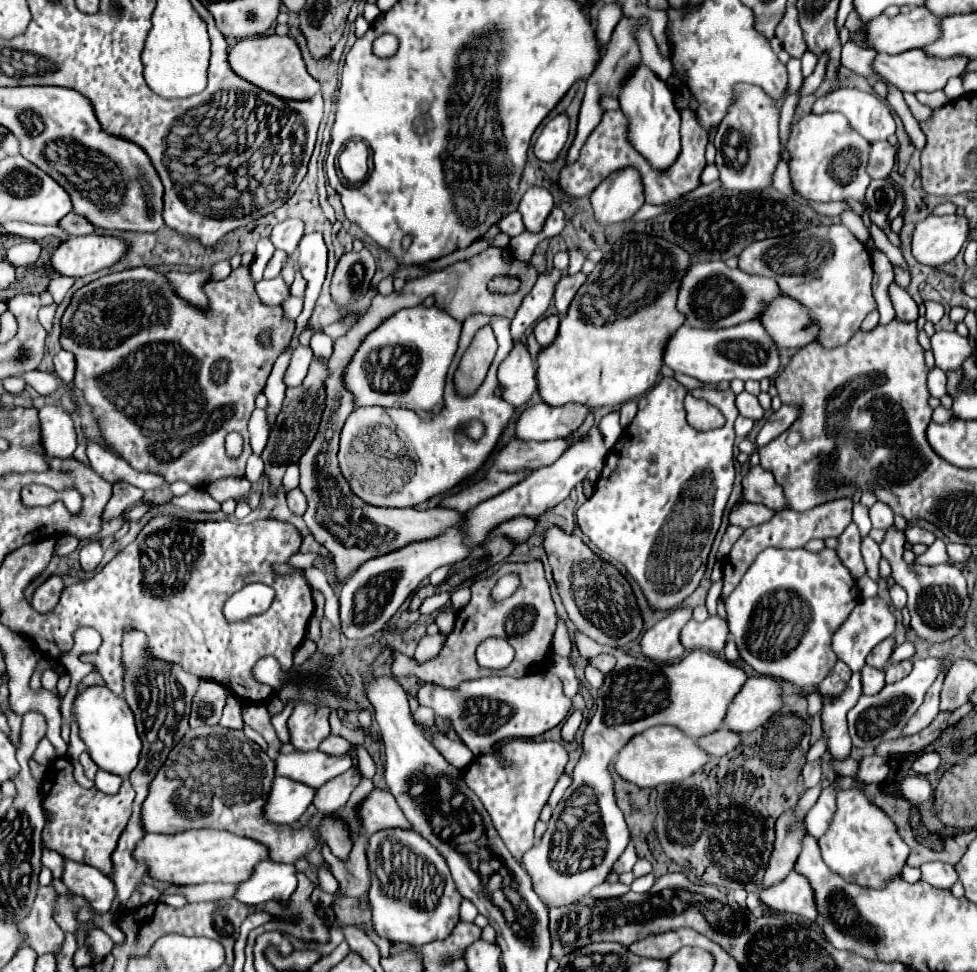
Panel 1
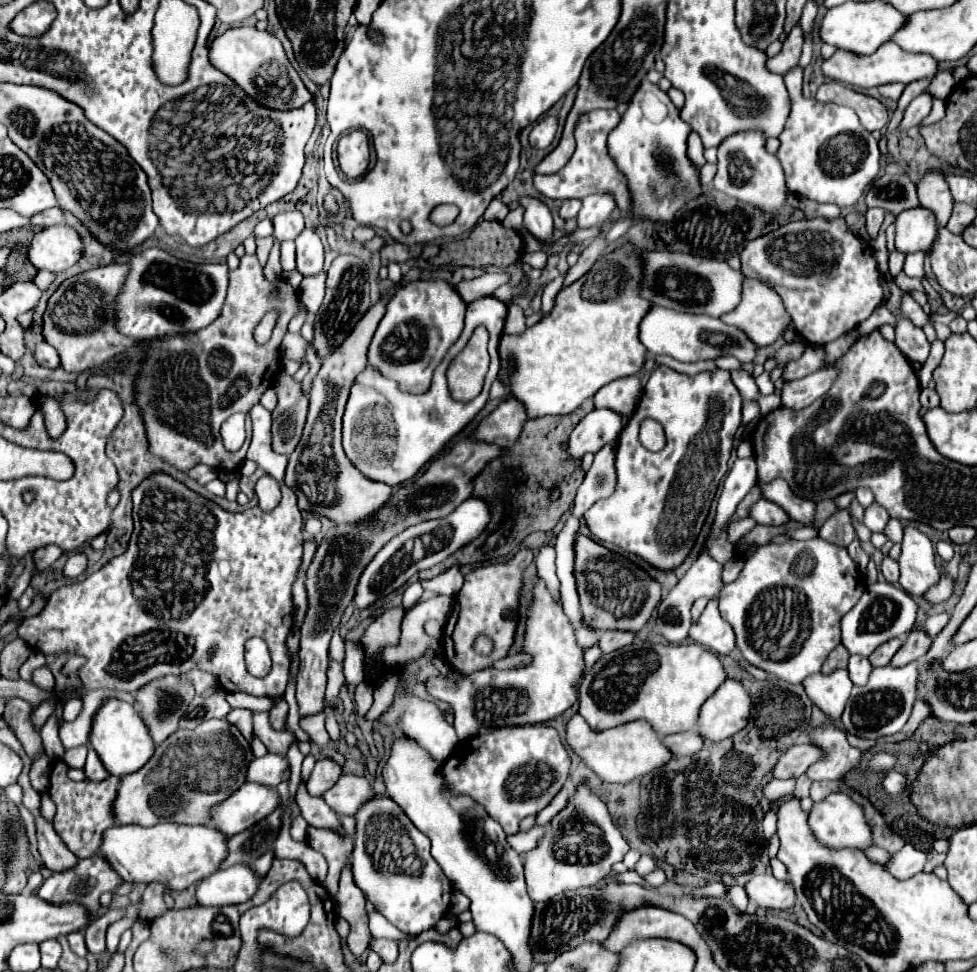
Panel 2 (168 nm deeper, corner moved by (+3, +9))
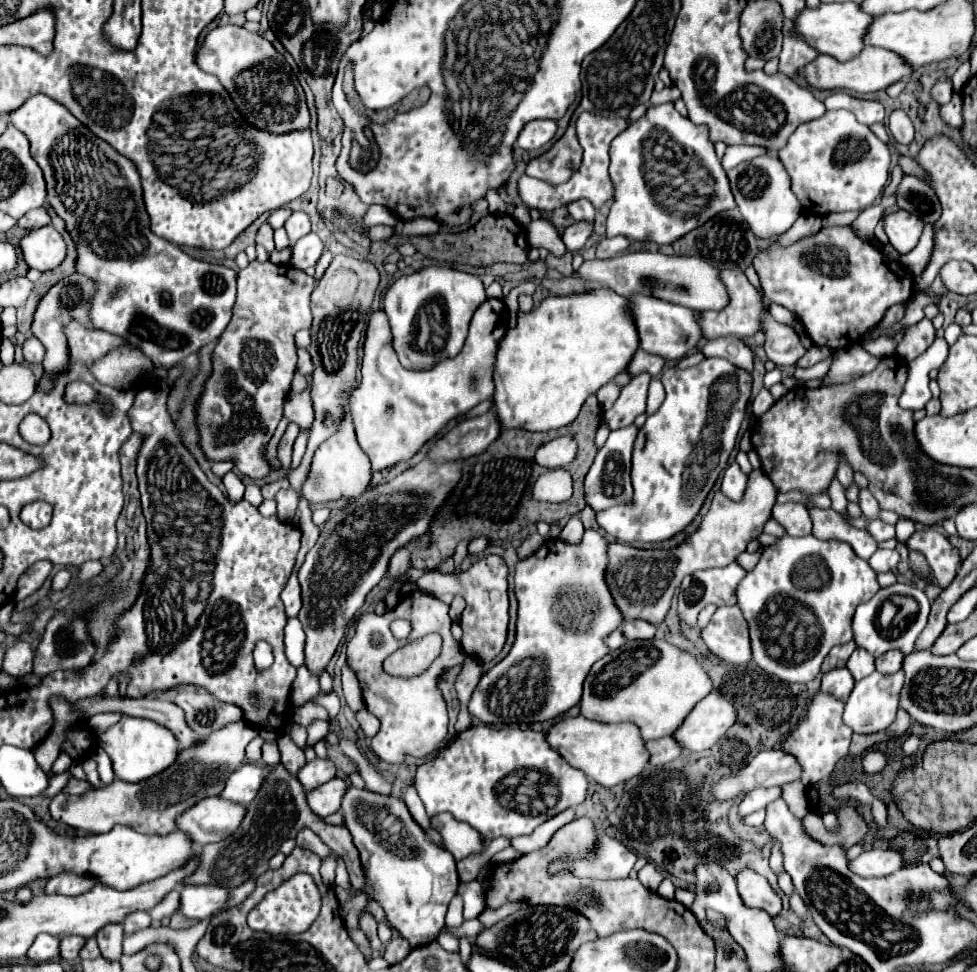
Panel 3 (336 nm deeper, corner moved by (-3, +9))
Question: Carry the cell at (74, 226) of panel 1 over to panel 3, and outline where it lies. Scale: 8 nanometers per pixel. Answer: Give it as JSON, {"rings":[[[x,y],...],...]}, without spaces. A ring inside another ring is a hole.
{"rings":[[[46,207],[32,209],[24,217],[18,219],[18,227],[24,227],[24,229],[36,229],[36,227],[44,227],[48,223],[50,223],[50,215],[48,215]]]}

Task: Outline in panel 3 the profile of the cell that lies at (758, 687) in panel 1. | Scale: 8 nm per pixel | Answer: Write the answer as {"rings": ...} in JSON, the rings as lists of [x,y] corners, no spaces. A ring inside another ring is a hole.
{"rings":[[[712,691],[708,697],[696,703],[694,711],[688,713],[688,719],[680,723],[680,727],[672,733],[672,737],[680,743],[682,749],[694,753],[706,751],[734,723],[736,723],[736,711],[732,703],[718,691]]]}

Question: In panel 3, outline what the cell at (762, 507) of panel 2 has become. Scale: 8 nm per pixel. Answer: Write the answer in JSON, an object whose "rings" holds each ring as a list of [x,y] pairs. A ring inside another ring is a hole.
{"rings":[[[782,503],[774,505],[772,517],[786,529],[792,537],[804,537],[812,533],[812,517],[808,509],[800,503]]]}

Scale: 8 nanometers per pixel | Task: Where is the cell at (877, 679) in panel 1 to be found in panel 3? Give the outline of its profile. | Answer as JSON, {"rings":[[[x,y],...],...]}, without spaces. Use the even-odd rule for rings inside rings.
{"rings":[[[858,647],[858,649],[852,653],[852,657],[848,659],[848,665],[846,665],[846,667],[850,669],[852,677],[854,677],[856,681],[860,681],[860,679],[868,677],[868,675],[874,671],[874,657],[868,655],[868,651],[864,651],[864,649]]]}

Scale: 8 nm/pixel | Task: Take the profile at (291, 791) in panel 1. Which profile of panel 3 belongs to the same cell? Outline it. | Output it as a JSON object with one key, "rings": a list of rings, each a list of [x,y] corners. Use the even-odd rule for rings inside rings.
{"rings":[[[220,797],[200,799],[200,803],[192,805],[188,811],[184,811],[184,815],[180,815],[180,819],[176,819],[176,829],[192,837],[196,847],[218,843],[236,831],[244,819],[244,809],[246,807]]]}

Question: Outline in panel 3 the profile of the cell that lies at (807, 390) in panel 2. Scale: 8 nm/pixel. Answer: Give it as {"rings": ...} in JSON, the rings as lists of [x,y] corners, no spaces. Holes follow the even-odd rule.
{"rings":[[[860,345],[844,347],[844,349],[836,351],[836,359],[834,359],[828,375],[824,377],[824,385],[854,381],[854,379],[874,371],[878,363],[880,363],[880,357],[866,353]]]}

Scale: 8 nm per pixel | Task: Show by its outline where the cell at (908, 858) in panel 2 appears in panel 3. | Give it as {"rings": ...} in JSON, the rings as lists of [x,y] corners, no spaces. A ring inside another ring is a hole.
{"rings":[[[870,849],[870,851],[860,853],[856,859],[850,859],[848,867],[852,867],[852,873],[860,877],[884,877],[884,875],[896,873],[898,869],[906,865],[898,851]]]}

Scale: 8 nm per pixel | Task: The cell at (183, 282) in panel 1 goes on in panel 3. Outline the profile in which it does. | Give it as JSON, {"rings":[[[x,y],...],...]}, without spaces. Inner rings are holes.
{"rings":[[[34,95],[32,99],[28,99],[20,109],[16,109],[14,113],[8,115],[8,119],[28,137],[30,145],[32,145],[32,157],[36,159],[36,163],[40,165],[40,169],[44,171],[44,179],[46,179],[46,189],[48,189],[48,203],[50,207],[56,211],[58,217],[64,219],[66,223],[66,231],[70,233],[70,237],[74,239],[76,243],[76,273],[88,277],[94,281],[96,285],[96,291],[90,299],[90,321],[94,323],[94,327],[98,329],[104,329],[104,331],[110,331],[114,335],[120,335],[120,337],[126,337],[130,343],[138,345],[154,363],[154,367],[158,369],[170,369],[174,367],[178,361],[186,359],[188,355],[196,353],[200,347],[208,345],[208,343],[214,343],[226,329],[226,325],[230,323],[230,315],[232,315],[232,305],[234,305],[234,299],[236,299],[236,273],[224,265],[212,265],[212,263],[204,263],[204,261],[198,261],[190,255],[186,255],[178,245],[166,241],[166,239],[160,239],[156,237],[152,231],[150,231],[150,219],[148,219],[148,213],[144,209],[144,201],[142,201],[142,185],[140,185],[140,175],[136,171],[136,167],[132,165],[130,159],[126,159],[124,155],[120,155],[118,151],[114,151],[106,141],[98,139],[88,127],[84,127],[78,119],[74,119],[74,115],[64,109],[60,103],[56,103],[54,99],[46,97],[46,95]]]}

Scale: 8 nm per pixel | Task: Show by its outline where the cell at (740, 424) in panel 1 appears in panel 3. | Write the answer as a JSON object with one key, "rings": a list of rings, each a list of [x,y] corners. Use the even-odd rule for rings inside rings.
{"rings":[[[760,389],[760,393],[754,397],[754,401],[752,401],[752,411],[754,411],[754,415],[756,417],[760,417],[764,411],[768,411],[770,407],[772,407],[772,403],[774,403],[774,397],[772,397],[772,393],[768,391],[768,389]]]}

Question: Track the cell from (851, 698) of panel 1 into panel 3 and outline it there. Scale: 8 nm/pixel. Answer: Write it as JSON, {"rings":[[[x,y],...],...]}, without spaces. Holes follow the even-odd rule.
{"rings":[[[846,667],[836,669],[836,671],[828,671],[822,677],[822,691],[834,695],[836,699],[848,699],[850,691],[854,687],[854,677],[850,675],[850,671]]]}

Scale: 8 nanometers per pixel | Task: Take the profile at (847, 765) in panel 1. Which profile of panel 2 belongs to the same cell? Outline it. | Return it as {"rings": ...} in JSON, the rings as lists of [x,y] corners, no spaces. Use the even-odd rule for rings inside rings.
{"rings":[[[798,743],[792,745],[776,763],[774,777],[778,779],[790,779],[800,777],[810,765],[814,765],[818,759],[822,759],[822,749],[814,747],[814,743]]]}

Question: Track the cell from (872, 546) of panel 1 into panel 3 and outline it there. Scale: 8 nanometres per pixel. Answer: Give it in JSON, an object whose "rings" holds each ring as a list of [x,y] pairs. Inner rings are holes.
{"rings":[[[840,455],[840,461],[838,461],[838,471],[836,471],[836,479],[844,485],[844,489],[854,481],[852,479],[852,467],[846,463],[844,455]]]}

